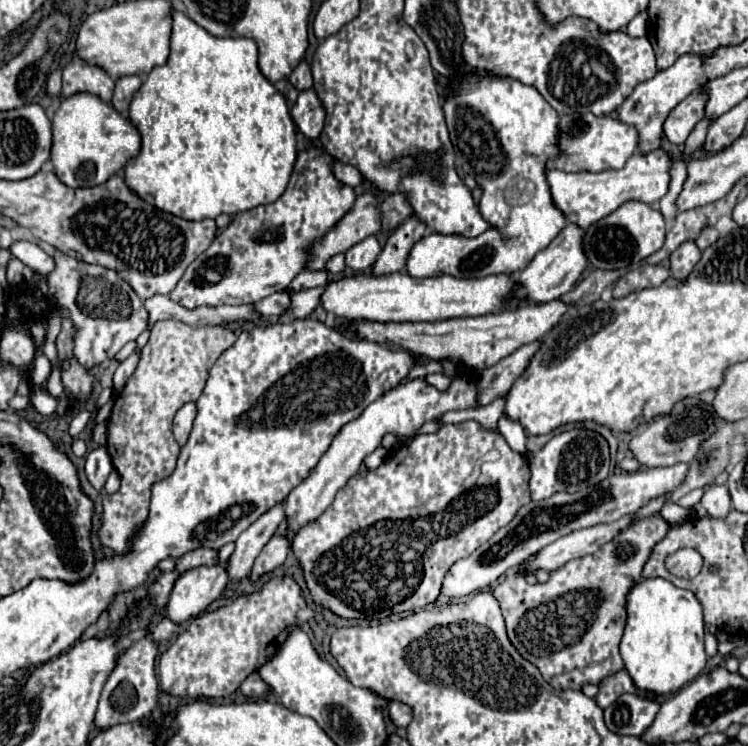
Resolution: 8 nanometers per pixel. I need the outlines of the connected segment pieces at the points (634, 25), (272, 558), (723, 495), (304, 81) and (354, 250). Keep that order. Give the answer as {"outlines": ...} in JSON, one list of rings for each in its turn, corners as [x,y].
{"outlines":[[[[645,11],[631,19],[631,23],[627,25],[627,33],[631,37],[643,37],[643,35],[647,35],[647,13]]],[[[273,537],[263,547],[263,551],[259,553],[259,557],[257,557],[255,565],[253,565],[251,583],[257,583],[261,579],[261,575],[265,575],[265,573],[275,571],[277,567],[281,567],[285,563],[287,551],[289,551],[289,539],[287,537]]],[[[713,485],[705,491],[703,499],[695,505],[697,517],[711,517],[711,519],[725,519],[731,511],[731,497],[727,487]]],[[[303,61],[297,69],[293,69],[293,73],[291,73],[289,81],[291,81],[291,85],[293,85],[293,87],[297,87],[299,91],[307,91],[307,89],[311,89],[311,87],[313,87],[311,67]]],[[[367,237],[363,239],[361,243],[353,245],[347,253],[345,253],[345,265],[353,271],[367,271],[375,259],[377,259],[377,253],[381,251],[381,247],[377,247],[377,239],[375,237]]]]}

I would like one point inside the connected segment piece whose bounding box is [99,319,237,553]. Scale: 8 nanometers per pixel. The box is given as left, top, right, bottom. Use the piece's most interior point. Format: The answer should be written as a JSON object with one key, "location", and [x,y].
{"location":[174,364]}

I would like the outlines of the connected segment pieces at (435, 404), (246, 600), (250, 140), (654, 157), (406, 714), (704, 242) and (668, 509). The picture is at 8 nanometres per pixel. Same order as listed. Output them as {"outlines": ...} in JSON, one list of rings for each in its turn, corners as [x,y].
{"outlines":[[[[425,377],[409,379],[407,383],[399,385],[399,389],[393,389],[391,393],[385,393],[379,401],[373,401],[355,421],[347,423],[327,449],[327,453],[321,457],[319,465],[311,471],[311,477],[303,481],[303,485],[297,485],[287,501],[285,501],[285,517],[287,517],[287,529],[291,535],[299,533],[305,525],[313,523],[333,501],[335,493],[353,477],[359,473],[359,467],[367,455],[371,455],[383,441],[387,433],[409,437],[413,435],[425,421],[437,419],[447,411],[468,409],[477,407],[477,386],[466,380],[466,384],[458,383],[456,399],[445,399],[445,393],[431,387]]],[[[273,577],[263,585],[259,593],[237,597],[231,603],[219,607],[217,611],[205,613],[189,623],[189,629],[177,637],[177,641],[161,655],[159,661],[159,685],[163,691],[185,699],[227,699],[231,697],[239,685],[257,671],[267,657],[273,657],[277,649],[287,639],[287,633],[297,625],[295,613],[305,607],[305,599],[301,595],[299,585],[291,577]]],[[[175,11],[173,13],[173,35],[171,35],[171,53],[169,53],[169,61],[161,67],[155,67],[149,75],[147,81],[141,85],[141,89],[135,93],[131,107],[131,121],[133,125],[139,129],[141,137],[143,137],[143,145],[141,145],[141,153],[137,157],[133,157],[127,167],[125,167],[125,185],[137,193],[143,201],[155,205],[157,209],[189,219],[189,221],[201,221],[201,219],[215,219],[221,213],[227,215],[235,215],[239,211],[249,211],[257,205],[265,205],[271,201],[277,201],[283,193],[283,189],[287,187],[287,181],[291,177],[293,171],[293,163],[297,157],[295,151],[295,125],[293,119],[289,115],[289,107],[285,97],[263,77],[263,73],[257,67],[257,45],[251,39],[219,39],[209,35],[203,27],[195,25],[195,21],[191,21],[185,13]]],[[[657,149],[655,153],[649,153],[649,155],[635,153],[633,157],[627,159],[625,167],[617,171],[565,173],[559,169],[549,169],[547,183],[551,189],[553,205],[565,215],[565,219],[581,229],[587,229],[587,225],[613,213],[625,201],[631,201],[631,199],[641,203],[659,201],[669,187],[669,167],[671,167],[671,157],[663,149]]],[[[391,701],[387,709],[389,709],[389,719],[395,727],[407,727],[411,723],[411,707],[407,707],[405,703]]],[[[707,227],[701,235],[699,235],[699,239],[695,241],[695,245],[699,247],[699,251],[705,251],[709,245],[713,245],[715,241],[719,239],[719,233],[713,229],[713,227]]],[[[665,503],[663,509],[659,511],[659,515],[669,523],[669,525],[683,525],[689,519],[689,509],[679,507],[677,503]]]]}

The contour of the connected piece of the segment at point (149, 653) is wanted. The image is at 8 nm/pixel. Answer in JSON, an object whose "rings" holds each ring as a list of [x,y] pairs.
{"rings":[[[147,633],[147,637],[131,643],[131,647],[127,647],[119,659],[117,665],[113,669],[113,673],[109,675],[101,699],[99,699],[99,707],[97,707],[97,715],[95,715],[95,725],[105,729],[105,727],[113,727],[117,723],[133,723],[139,721],[141,717],[145,717],[147,713],[153,711],[153,707],[157,705],[157,675],[155,675],[155,659],[159,653],[159,645],[151,639],[151,633]]]}

